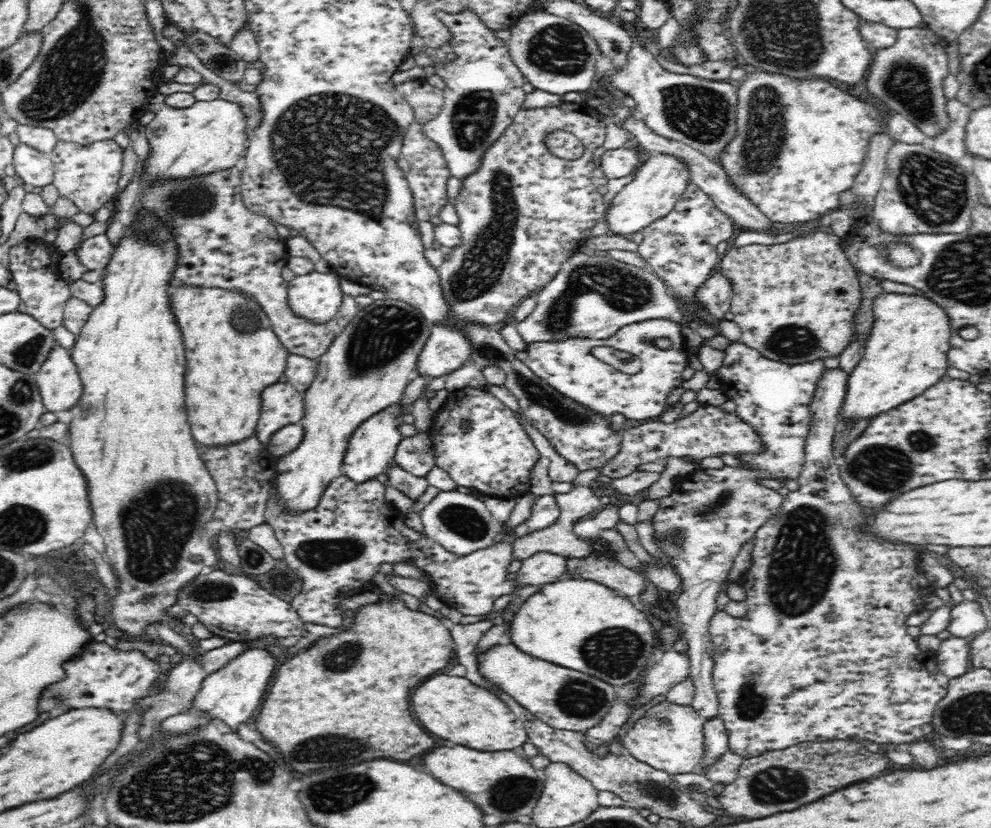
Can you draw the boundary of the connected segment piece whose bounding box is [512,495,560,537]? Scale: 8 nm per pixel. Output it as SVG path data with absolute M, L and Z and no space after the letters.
M552 495L538 497L532 507L530 518L523 524L516 526L512 532L515 532L515 536L518 537L550 527L558 520L560 514L558 508L556 499Z

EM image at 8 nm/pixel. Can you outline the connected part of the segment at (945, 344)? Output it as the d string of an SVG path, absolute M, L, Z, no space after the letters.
M884 292L873 300L874 325L864 344L861 361L853 368L847 381L846 398L841 408L841 418L852 422L856 418L874 418L890 408L923 394L944 378L949 364L951 326L950 317L924 294L896 294Z

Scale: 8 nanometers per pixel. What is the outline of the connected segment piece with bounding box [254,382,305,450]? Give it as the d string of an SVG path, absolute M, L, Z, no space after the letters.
M278 382L263 391L254 434L266 450L277 430L304 418L304 393L295 390L288 382Z

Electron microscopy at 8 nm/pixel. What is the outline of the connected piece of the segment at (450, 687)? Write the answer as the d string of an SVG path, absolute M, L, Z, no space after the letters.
M448 674L432 676L412 694L412 708L428 732L476 750L510 750L528 742L524 724L500 698L464 676Z

